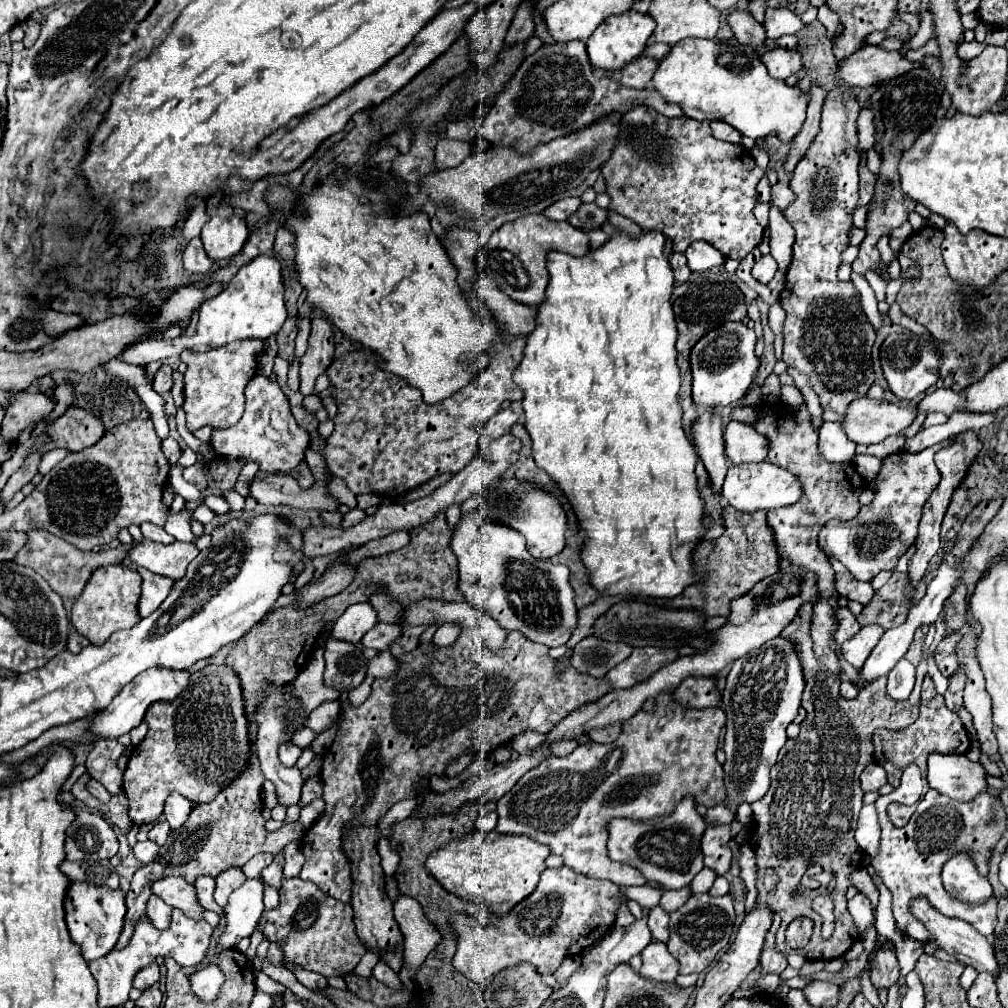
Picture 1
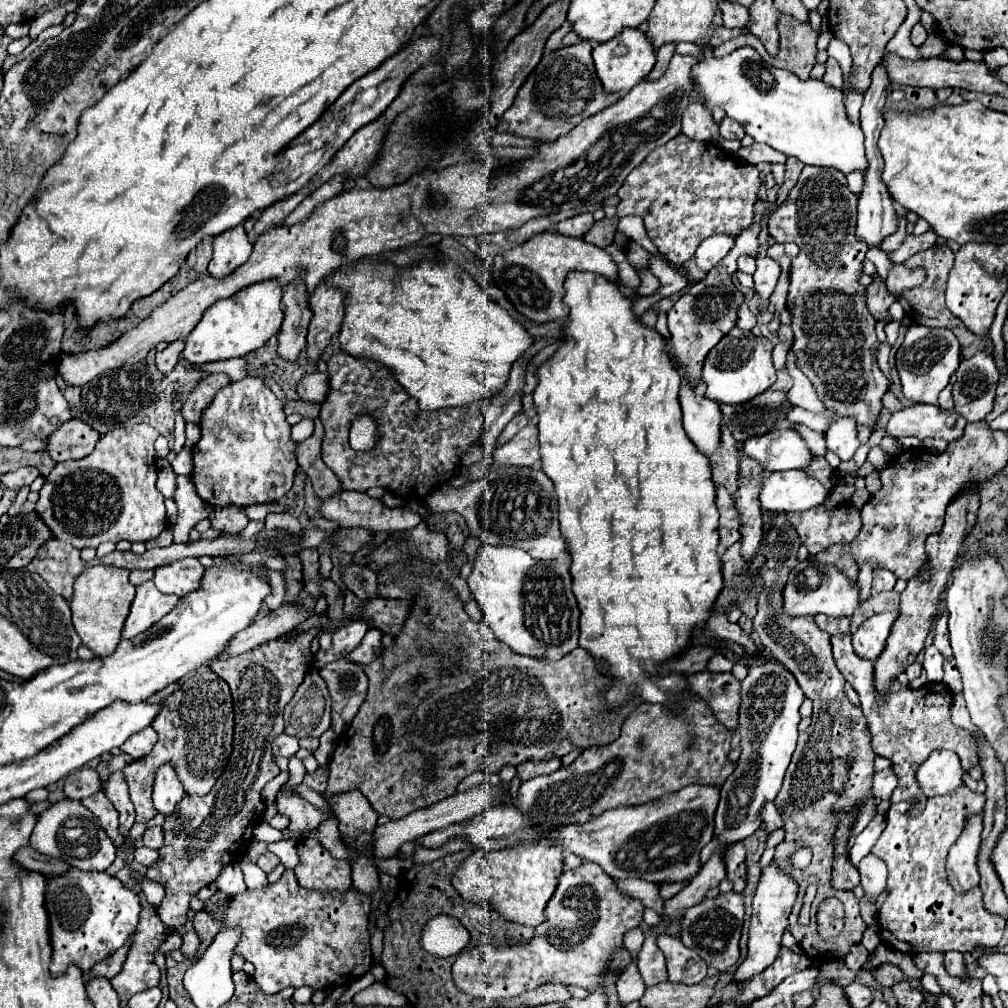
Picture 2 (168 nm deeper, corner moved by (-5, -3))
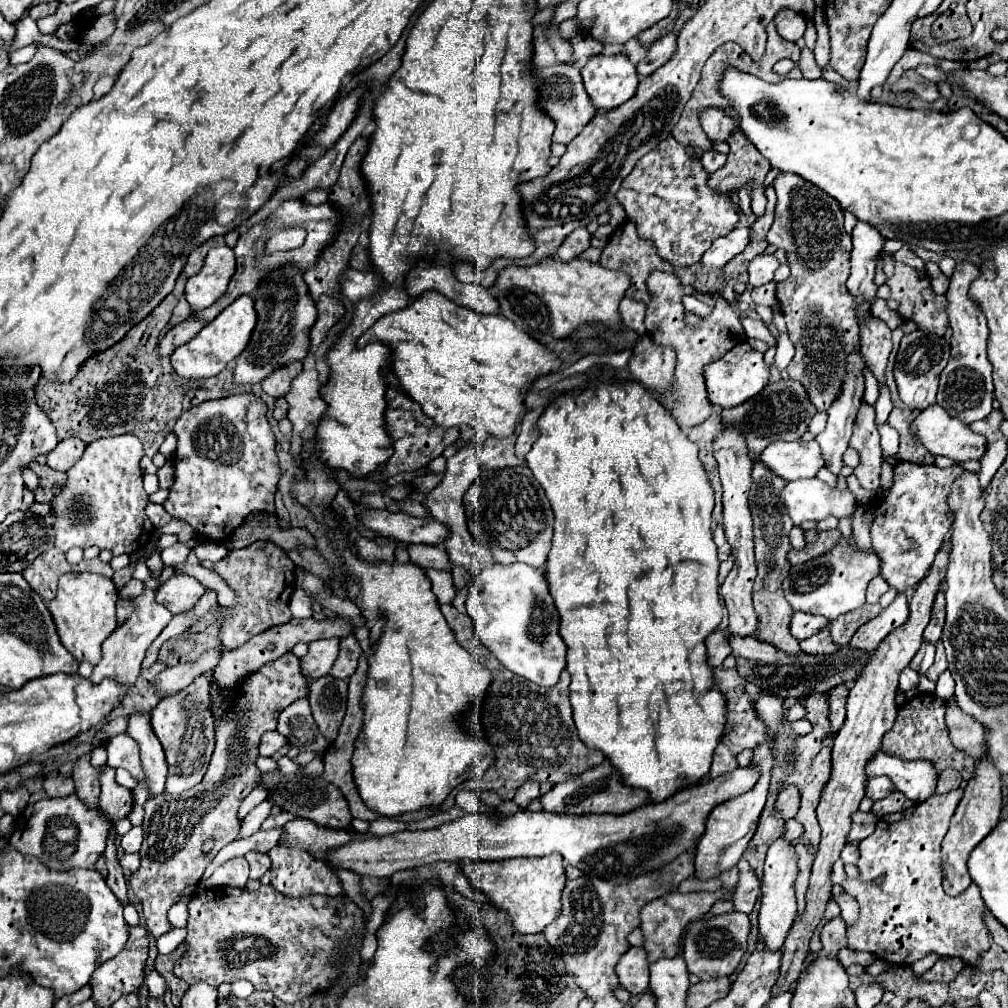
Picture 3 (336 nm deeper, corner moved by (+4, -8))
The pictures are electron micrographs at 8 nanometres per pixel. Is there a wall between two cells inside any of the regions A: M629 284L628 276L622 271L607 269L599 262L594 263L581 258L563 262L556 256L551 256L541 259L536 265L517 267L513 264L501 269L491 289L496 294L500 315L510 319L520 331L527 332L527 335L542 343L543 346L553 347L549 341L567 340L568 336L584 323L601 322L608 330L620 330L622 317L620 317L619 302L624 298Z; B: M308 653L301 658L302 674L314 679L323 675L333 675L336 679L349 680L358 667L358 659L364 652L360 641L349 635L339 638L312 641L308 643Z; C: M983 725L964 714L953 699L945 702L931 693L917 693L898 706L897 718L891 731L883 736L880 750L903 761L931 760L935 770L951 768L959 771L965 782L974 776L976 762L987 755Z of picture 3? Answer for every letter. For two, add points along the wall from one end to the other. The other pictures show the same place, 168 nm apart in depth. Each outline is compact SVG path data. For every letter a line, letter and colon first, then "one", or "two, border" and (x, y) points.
A: one
B: two, border (340, 640), (338, 654), (330, 667), (330, 673)
C: two, border (946, 702), (944, 721), (948, 737), (956, 747), (970, 756), (975, 762)

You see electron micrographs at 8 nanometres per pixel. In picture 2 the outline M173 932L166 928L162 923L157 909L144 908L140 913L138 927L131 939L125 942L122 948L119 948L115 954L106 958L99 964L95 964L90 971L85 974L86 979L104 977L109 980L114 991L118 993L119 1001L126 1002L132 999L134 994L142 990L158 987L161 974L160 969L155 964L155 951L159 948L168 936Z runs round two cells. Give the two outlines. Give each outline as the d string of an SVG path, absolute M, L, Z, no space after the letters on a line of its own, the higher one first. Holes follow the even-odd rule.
M143 907L140 913L138 927L133 937L131 937L131 945L129 945L125 962L122 964L120 972L109 981L114 991L118 993L119 1001L126 1002L128 999L132 999L134 994L142 992L142 990L158 987L161 979L161 970L154 961L155 951L172 933L162 923L157 909L150 910L148 907Z
M128 939L125 942L125 945L122 948L119 948L115 954L106 958L99 964L95 964L90 971L85 974L86 979L94 979L96 977L104 977L110 981L113 976L116 976L121 970L122 964L125 962L127 956L129 945L131 945L131 939Z

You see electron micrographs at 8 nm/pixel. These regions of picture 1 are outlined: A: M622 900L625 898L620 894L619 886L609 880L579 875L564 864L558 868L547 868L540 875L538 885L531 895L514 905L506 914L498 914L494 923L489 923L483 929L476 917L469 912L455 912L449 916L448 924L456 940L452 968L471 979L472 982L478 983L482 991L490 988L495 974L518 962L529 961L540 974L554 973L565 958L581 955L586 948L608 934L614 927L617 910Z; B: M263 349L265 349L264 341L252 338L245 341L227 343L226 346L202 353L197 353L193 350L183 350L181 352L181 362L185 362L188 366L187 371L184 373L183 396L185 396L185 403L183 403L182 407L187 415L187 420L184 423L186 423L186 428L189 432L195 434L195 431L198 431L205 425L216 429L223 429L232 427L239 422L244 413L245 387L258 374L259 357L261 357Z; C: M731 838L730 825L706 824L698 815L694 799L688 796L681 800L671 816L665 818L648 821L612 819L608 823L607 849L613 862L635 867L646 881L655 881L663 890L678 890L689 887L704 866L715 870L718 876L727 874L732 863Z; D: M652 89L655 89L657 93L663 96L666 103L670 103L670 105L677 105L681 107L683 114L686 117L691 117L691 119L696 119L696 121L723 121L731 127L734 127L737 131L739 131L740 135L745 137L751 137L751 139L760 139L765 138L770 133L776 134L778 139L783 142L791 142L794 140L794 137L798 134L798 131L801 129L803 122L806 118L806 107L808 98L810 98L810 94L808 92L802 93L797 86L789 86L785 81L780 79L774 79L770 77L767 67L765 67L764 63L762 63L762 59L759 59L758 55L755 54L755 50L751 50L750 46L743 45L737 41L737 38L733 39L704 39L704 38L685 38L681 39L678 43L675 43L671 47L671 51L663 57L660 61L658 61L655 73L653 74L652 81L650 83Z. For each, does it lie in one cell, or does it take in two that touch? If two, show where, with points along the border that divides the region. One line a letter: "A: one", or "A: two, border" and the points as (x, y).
A: one
B: one
C: two, border (706, 824), (699, 840), (704, 865)
D: one

